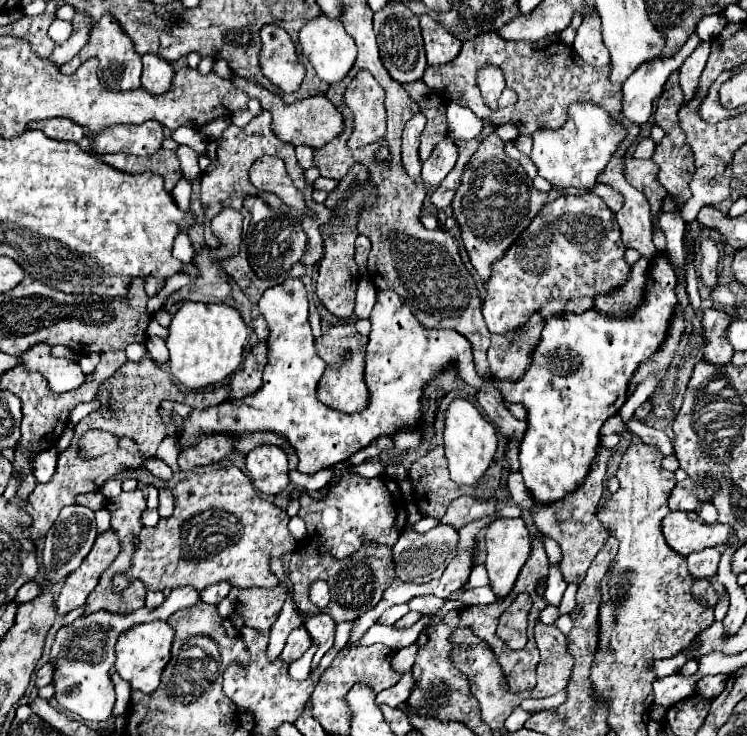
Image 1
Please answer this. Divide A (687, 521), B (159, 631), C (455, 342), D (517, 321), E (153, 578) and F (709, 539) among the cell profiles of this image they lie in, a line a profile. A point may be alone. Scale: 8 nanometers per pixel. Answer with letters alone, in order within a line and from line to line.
A F
B
C
D
E

